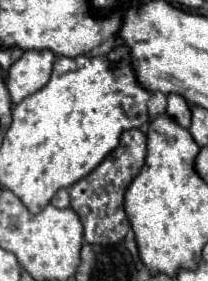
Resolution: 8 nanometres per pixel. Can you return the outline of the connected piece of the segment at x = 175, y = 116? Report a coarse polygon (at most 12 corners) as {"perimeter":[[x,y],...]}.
{"perimeter":[[181,95],[167,97],[167,117],[191,125],[191,109]]}

